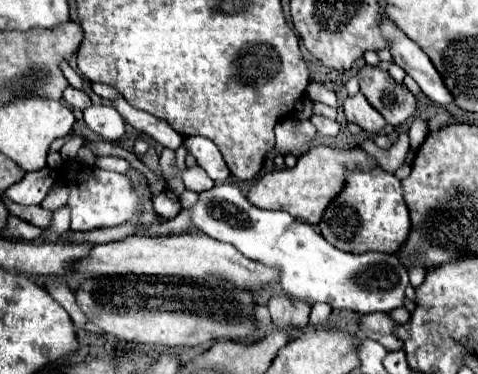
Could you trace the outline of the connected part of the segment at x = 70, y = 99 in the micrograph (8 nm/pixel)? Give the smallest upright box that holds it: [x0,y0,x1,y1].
[63,87,91,109]

